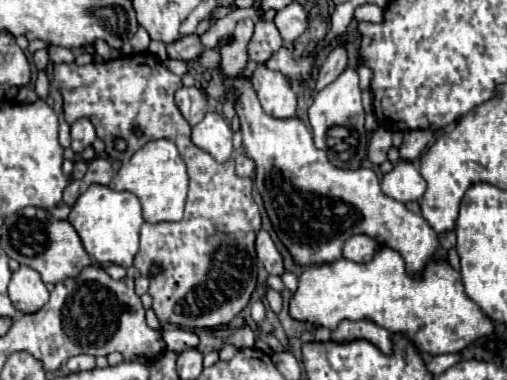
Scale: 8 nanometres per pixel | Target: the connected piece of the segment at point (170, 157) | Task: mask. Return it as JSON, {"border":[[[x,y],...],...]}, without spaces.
{"border":[[[156,139],[146,143],[132,155],[128,163],[120,167],[114,177],[114,189],[134,193],[142,203],[142,213],[148,223],[180,221],[188,193],[188,175],[176,143],[170,139]]]}

